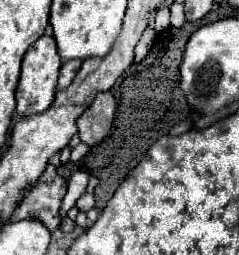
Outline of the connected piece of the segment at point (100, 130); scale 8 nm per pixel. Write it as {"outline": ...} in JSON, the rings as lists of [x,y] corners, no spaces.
{"outline":[[[100,92],[76,120],[80,140],[88,146],[96,146],[98,142],[102,142],[112,128],[114,114],[116,114],[114,96],[110,92]]]}

